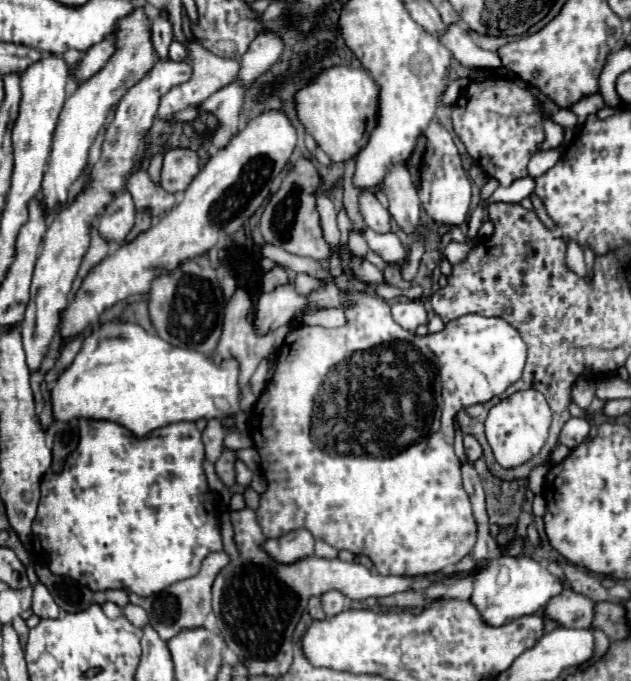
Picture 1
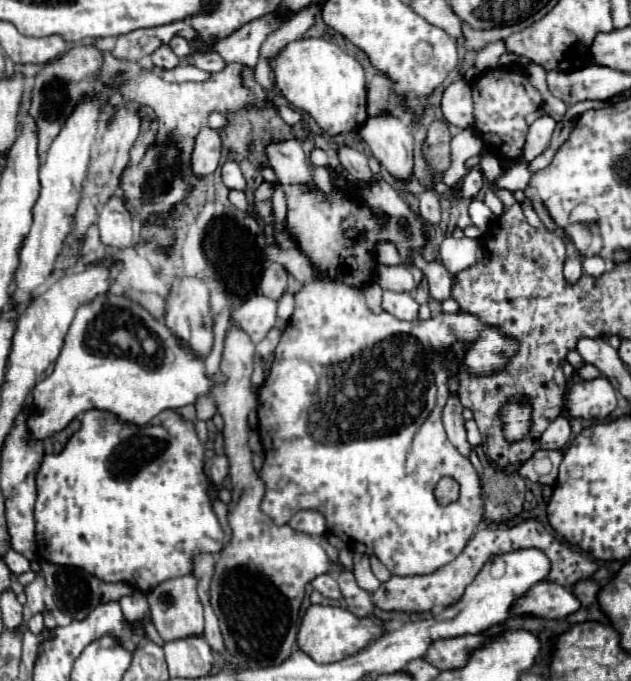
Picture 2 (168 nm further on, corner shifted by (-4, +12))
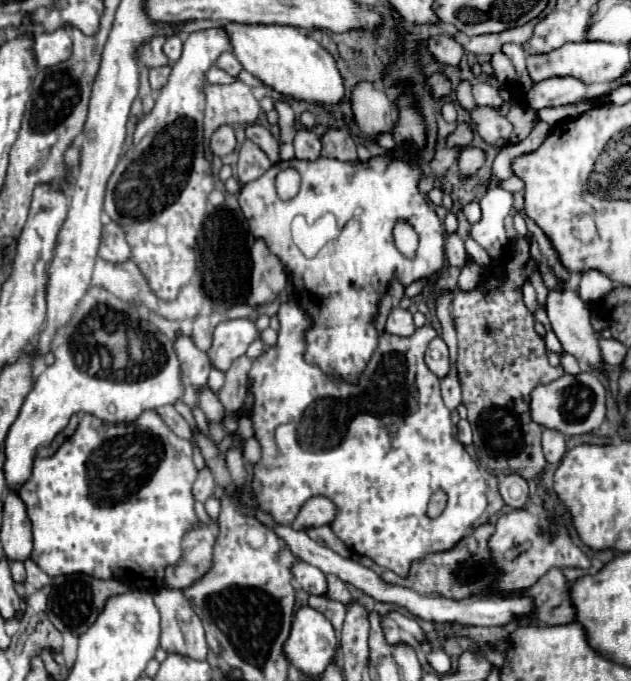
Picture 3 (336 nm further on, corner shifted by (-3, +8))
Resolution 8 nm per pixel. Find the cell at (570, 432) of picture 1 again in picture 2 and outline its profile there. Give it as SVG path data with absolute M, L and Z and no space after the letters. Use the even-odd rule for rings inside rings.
M560 416L556 418L544 432L544 436L540 438L542 442L542 448L544 450L556 450L556 448L564 448L570 440L570 420L566 416Z

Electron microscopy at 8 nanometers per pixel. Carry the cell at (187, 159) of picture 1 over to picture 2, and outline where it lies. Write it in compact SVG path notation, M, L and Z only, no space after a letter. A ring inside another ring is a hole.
M204 128L198 132L194 142L194 152L190 156L190 170L196 178L204 178L214 174L220 164L220 136L212 128Z

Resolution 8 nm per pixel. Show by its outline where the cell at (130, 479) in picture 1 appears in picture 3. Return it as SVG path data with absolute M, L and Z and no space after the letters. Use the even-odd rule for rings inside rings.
M155 410L143 412L133 422L119 424L85 414L75 434L53 456L35 460L31 480L19 490L33 528L31 560L51 578L89 574L117 578L131 588L157 592L163 588L165 566L175 564L181 556L181 538L187 524L197 520L191 494L195 476L191 444L175 436Z

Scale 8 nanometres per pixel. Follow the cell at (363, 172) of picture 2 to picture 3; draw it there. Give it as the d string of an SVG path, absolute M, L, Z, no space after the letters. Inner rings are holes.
M329 128L321 136L321 154L327 158L337 158L343 162L355 162L357 160L357 150L355 142L349 136L349 132L339 130L339 128Z

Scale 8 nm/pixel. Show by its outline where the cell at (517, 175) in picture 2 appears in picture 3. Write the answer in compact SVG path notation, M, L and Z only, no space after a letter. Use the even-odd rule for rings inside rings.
M493 184L493 188L481 198L481 220L471 226L471 238L483 246L491 258L503 256L509 246L503 220L513 210L513 192L507 192Z

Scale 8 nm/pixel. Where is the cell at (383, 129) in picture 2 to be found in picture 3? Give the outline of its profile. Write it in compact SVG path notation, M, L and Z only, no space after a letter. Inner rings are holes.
M357 82L353 86L351 108L359 130L369 138L375 138L381 132L391 132L395 124L391 100L383 88L377 88L371 82Z

